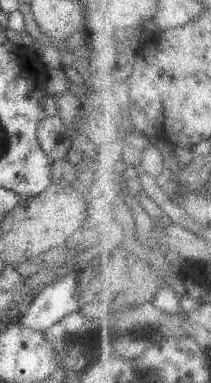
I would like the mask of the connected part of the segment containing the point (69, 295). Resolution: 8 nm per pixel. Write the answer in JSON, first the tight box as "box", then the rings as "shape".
{"box":[18,267,81,331],"shape":[[[80,267],[68,273],[64,279],[58,279],[52,285],[45,285],[40,295],[32,300],[30,313],[19,317],[18,324],[32,331],[45,331],[70,313],[78,312],[81,305],[76,299],[76,281]]]}

